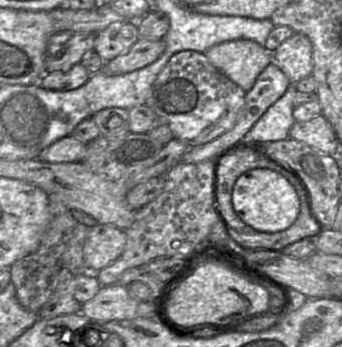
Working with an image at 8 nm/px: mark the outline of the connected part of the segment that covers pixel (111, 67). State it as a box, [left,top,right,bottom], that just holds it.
[101,38,164,75]

